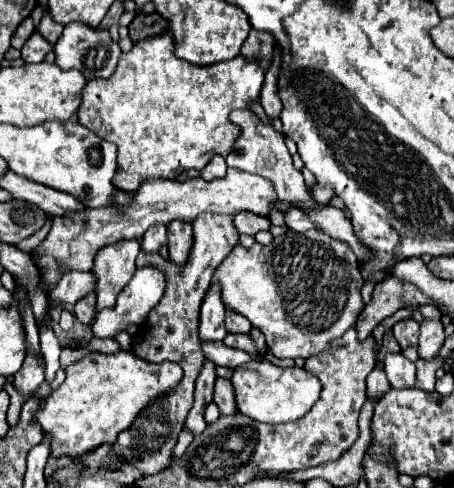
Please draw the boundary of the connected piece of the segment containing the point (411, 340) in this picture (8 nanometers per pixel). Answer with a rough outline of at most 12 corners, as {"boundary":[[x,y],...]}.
{"boundary":[[414,319],[398,321],[394,337],[402,349],[418,345],[420,325]]}

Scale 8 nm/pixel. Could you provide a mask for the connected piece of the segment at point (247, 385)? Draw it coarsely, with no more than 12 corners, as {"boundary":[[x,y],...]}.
{"boundary":[[270,361],[234,369],[238,413],[260,423],[300,419],[320,381]]}

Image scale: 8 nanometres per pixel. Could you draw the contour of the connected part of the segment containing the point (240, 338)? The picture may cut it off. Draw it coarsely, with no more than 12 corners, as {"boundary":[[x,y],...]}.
{"boundary":[[228,333],[222,343],[258,353],[250,335]]}

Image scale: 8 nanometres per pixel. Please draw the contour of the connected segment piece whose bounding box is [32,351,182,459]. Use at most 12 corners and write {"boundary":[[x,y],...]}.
{"boundary":[[86,353],[32,421],[78,459],[180,383],[176,363]]}

